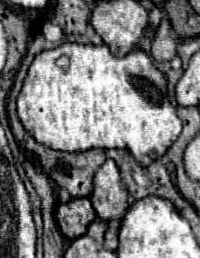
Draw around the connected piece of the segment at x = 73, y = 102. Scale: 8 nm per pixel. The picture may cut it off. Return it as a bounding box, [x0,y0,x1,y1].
[18,42,182,166]

